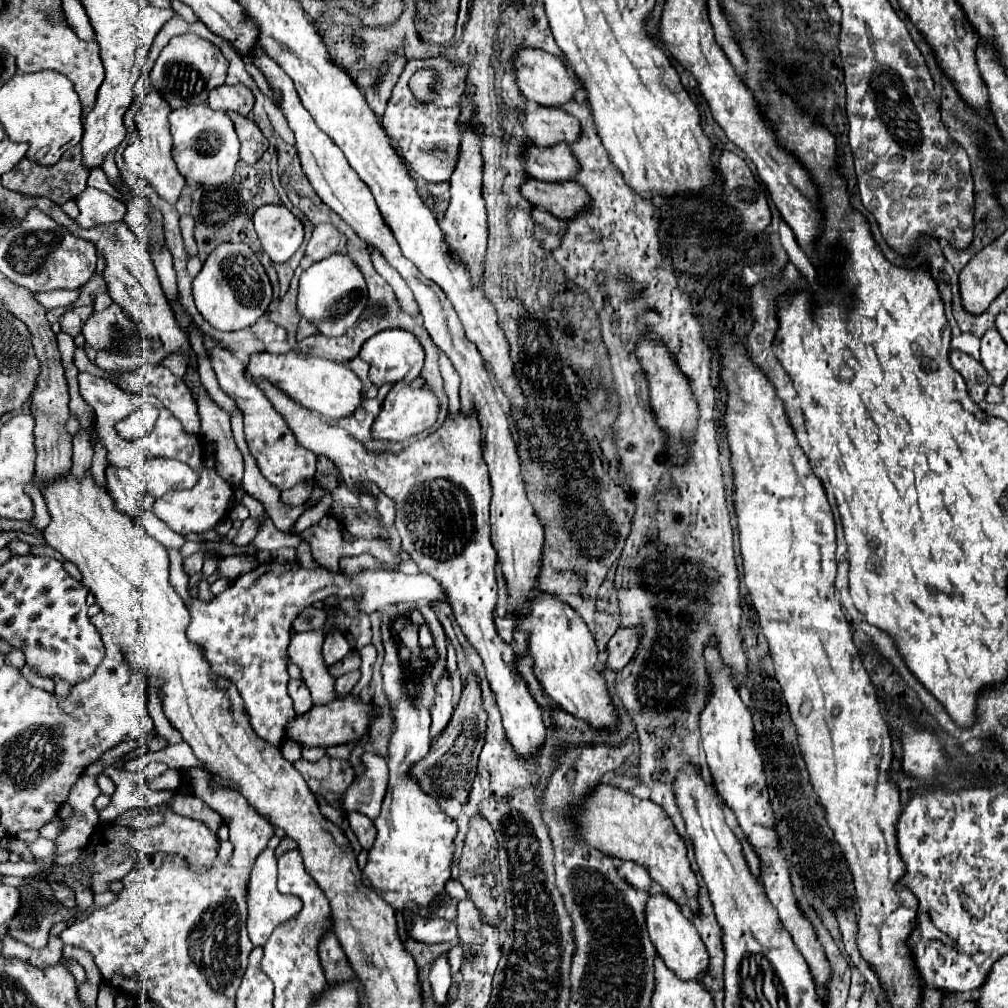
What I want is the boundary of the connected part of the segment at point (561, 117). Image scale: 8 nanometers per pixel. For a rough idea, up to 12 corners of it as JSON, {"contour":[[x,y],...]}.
{"contour":[[527,103],[519,123],[537,147],[579,137],[561,107]]}

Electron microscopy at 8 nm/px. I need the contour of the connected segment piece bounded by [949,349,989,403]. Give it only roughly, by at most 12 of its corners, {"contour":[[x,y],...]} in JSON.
{"contour":[[953,349],[953,369],[963,375],[971,399],[981,403],[989,387],[985,367]]}

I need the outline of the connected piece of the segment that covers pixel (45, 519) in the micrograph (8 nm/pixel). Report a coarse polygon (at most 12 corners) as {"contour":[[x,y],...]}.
{"contour":[[33,481],[25,493],[33,499],[29,525],[43,531],[51,521],[45,499]]}

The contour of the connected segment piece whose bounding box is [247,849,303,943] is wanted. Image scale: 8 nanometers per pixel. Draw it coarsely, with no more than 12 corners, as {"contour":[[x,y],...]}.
{"contour":[[261,851],[247,883],[247,931],[265,943],[303,909],[279,893],[277,859]]}

